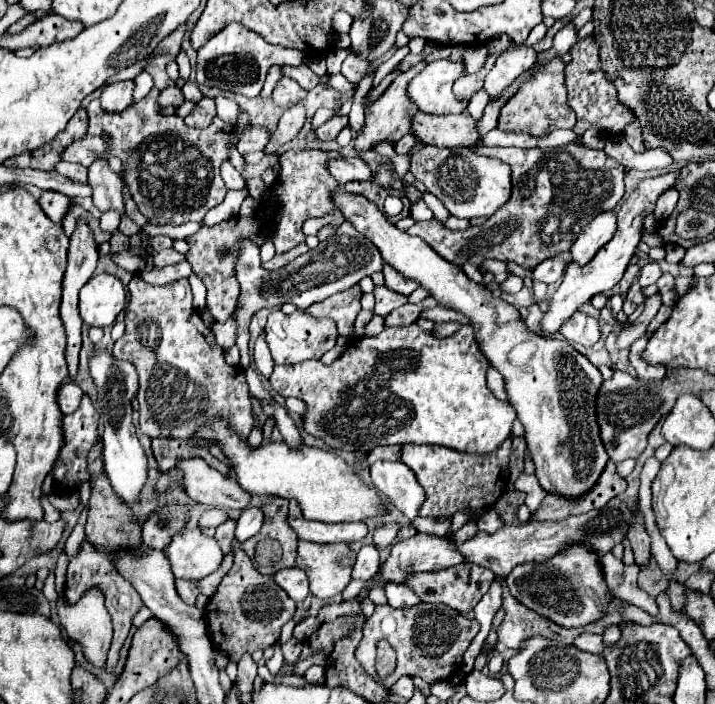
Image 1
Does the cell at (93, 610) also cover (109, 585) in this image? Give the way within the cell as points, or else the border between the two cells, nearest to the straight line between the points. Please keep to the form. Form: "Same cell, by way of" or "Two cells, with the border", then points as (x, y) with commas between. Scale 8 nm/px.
Two cells, with the border (91, 589), (100, 590), (100, 595), (104, 599), (104, 605), (107, 607), (112, 620), (113, 639), (107, 654), (105, 667)

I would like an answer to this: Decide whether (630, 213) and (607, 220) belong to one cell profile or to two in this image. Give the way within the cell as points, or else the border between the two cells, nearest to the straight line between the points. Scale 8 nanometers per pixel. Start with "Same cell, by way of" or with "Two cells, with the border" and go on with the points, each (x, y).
Two cells, with the border (573, 261), (584, 265), (609, 240), (613, 239), (617, 231), (617, 214)

